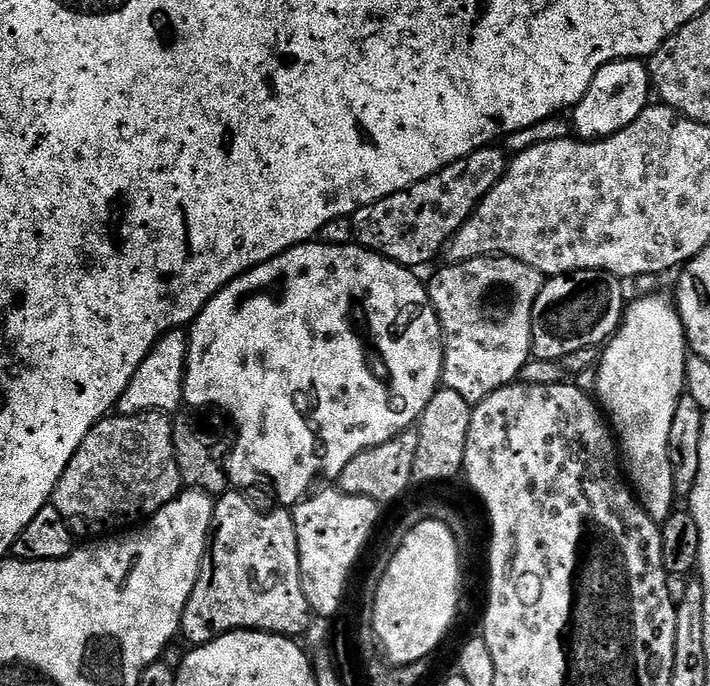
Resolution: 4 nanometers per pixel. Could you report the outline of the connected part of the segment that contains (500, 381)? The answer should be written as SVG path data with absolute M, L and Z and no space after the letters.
M479 256L473 260L467 260L461 264L449 263L448 268L441 272L436 272L432 276L432 281L427 281L428 302L436 311L436 317L440 323L440 335L444 346L444 365L442 366L442 384L443 387L454 390L454 394L460 394L462 398L468 401L469 405L475 406L481 400L486 399L490 394L494 394L500 388L513 383L519 377L520 371L528 363L532 356L532 303L536 301L536 296L540 292L540 287L544 285L545 276L538 270L526 266L526 262L518 262L509 256Z

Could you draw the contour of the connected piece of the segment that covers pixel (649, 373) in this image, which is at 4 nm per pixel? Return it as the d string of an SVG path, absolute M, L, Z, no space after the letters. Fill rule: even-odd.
M653 294L633 299L633 304L624 312L624 321L621 324L619 321L618 327L603 345L598 356L598 367L594 372L596 375L594 396L618 441L619 455L621 457L624 455L622 468L626 473L627 483L634 489L634 495L640 501L641 508L648 513L648 517L657 522L667 520L674 511L672 500L674 501L676 496L676 487L672 485L672 467L668 461L668 438L676 402L685 391L686 363L686 355L684 356L686 337L680 313L676 311L676 305L669 297L667 300L660 295Z

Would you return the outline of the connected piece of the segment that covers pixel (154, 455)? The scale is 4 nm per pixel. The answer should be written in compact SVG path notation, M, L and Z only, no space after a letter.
M140 412L136 416L112 414L99 420L90 434L86 434L74 458L70 458L62 478L58 478L58 486L52 491L50 504L58 510L58 514L62 514L69 530L80 537L87 532L104 534L109 530L123 529L133 522L147 521L149 516L162 510L162 506L175 500L181 491L180 471L172 446L172 420L163 412Z

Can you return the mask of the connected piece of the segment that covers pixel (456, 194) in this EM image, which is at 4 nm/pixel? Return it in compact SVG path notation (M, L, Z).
M485 146L398 194L359 208L350 217L355 243L405 266L424 264L439 252L441 255L452 235L472 216L480 199L504 177L506 156L501 152L496 146Z

